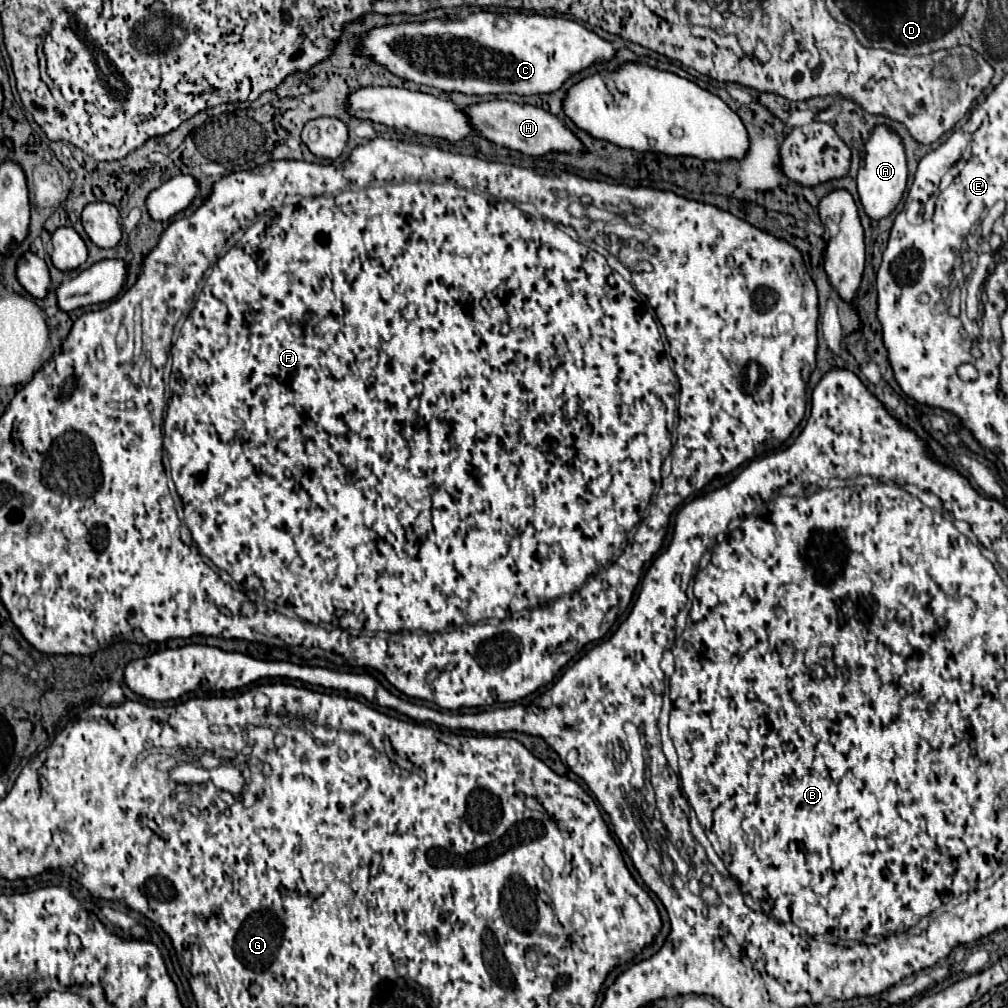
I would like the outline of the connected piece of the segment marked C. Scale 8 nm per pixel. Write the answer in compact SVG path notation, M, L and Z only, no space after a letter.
M478 11L466 19L432 19L424 23L402 23L372 29L362 35L360 53L374 57L376 63L384 65L398 77L408 81L436 87L444 93L464 93L464 95L546 95L558 91L566 79L592 67L596 61L614 59L616 51L610 41L598 37L594 31L582 27L578 21L564 17L542 17L542 15L524 15L524 13L506 13L494 15Z

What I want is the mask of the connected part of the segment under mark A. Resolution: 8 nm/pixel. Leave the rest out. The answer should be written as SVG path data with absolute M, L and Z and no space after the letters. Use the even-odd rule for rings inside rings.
M876 127L870 139L866 141L864 159L860 161L860 171L858 171L860 203L872 221L880 221L896 209L896 205L904 195L906 179L908 179L908 169L906 169L906 155L900 137L888 131L886 127Z

